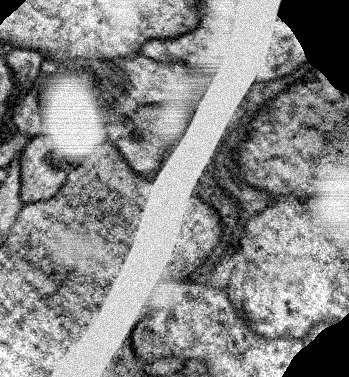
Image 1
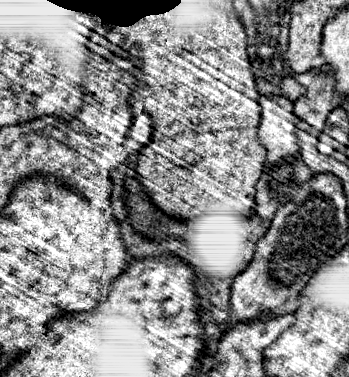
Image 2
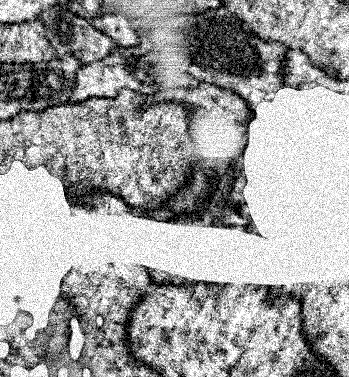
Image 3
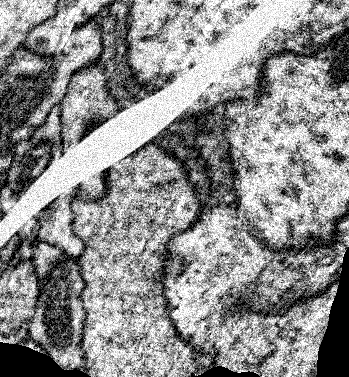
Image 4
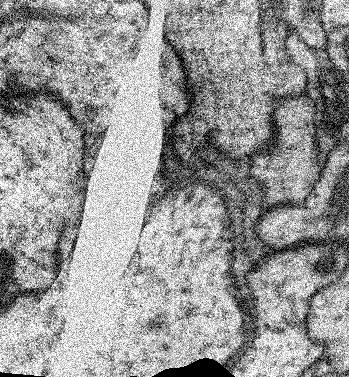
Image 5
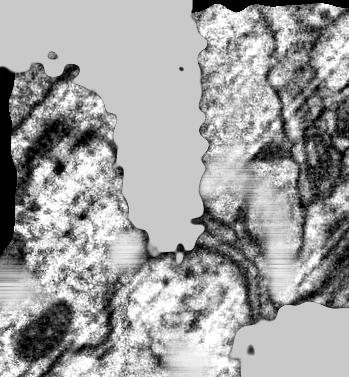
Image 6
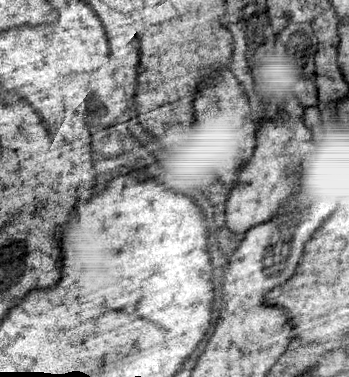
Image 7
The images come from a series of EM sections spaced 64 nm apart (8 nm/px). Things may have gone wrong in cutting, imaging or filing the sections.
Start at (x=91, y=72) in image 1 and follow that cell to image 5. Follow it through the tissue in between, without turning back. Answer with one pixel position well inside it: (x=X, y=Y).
(x=347, y=203)

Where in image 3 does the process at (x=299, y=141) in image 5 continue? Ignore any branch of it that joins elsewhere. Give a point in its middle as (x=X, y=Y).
(x=216, y=109)

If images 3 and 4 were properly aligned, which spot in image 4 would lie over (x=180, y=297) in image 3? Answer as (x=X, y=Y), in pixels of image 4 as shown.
(x=246, y=170)

